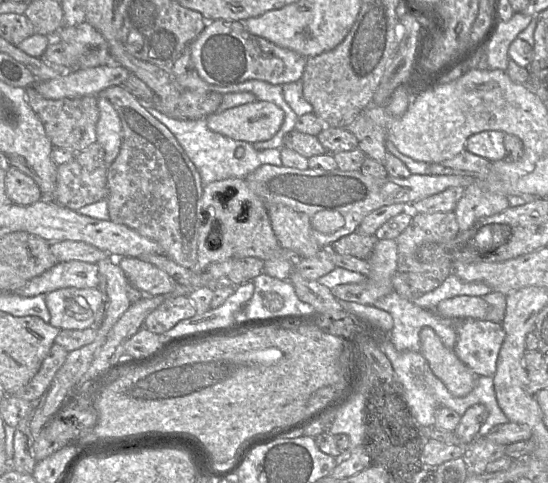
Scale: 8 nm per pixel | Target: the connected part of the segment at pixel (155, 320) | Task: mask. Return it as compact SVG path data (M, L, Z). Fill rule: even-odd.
M188 296L167 297L146 317L144 327L154 334L164 336L178 322L196 314L196 309Z

